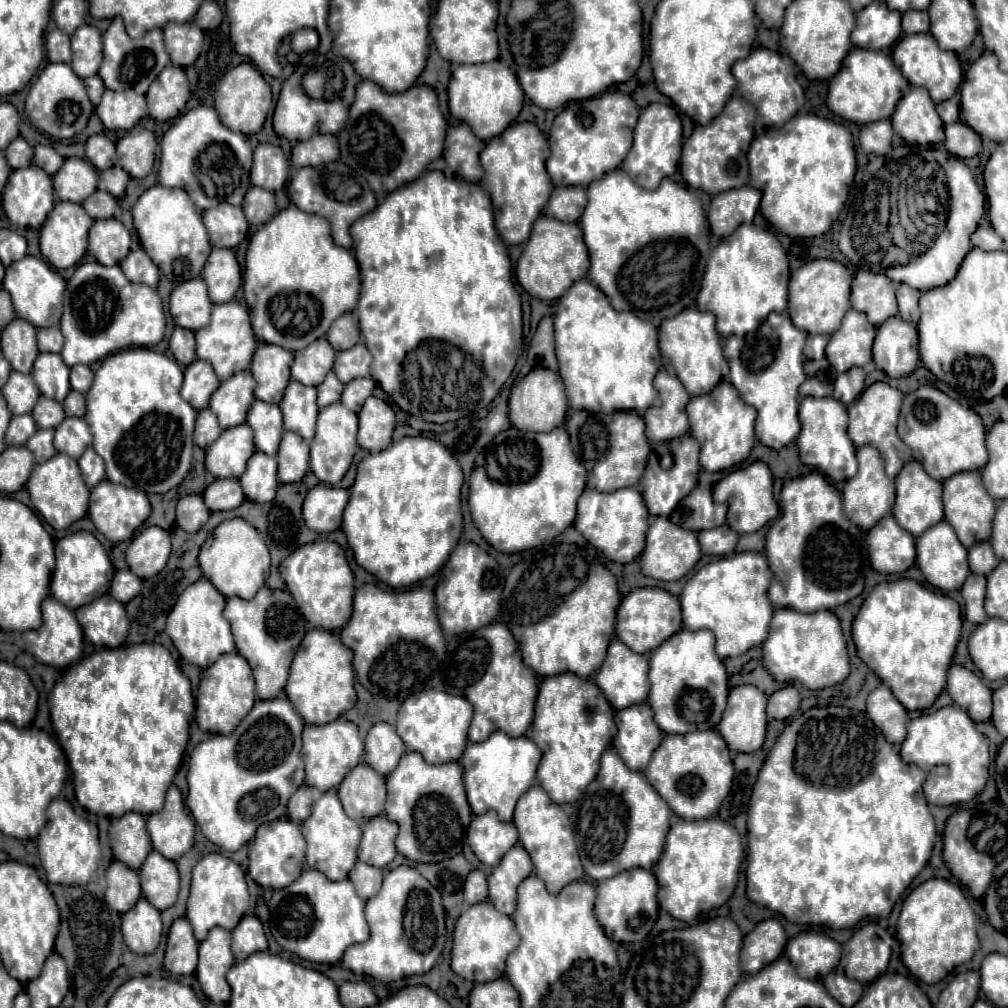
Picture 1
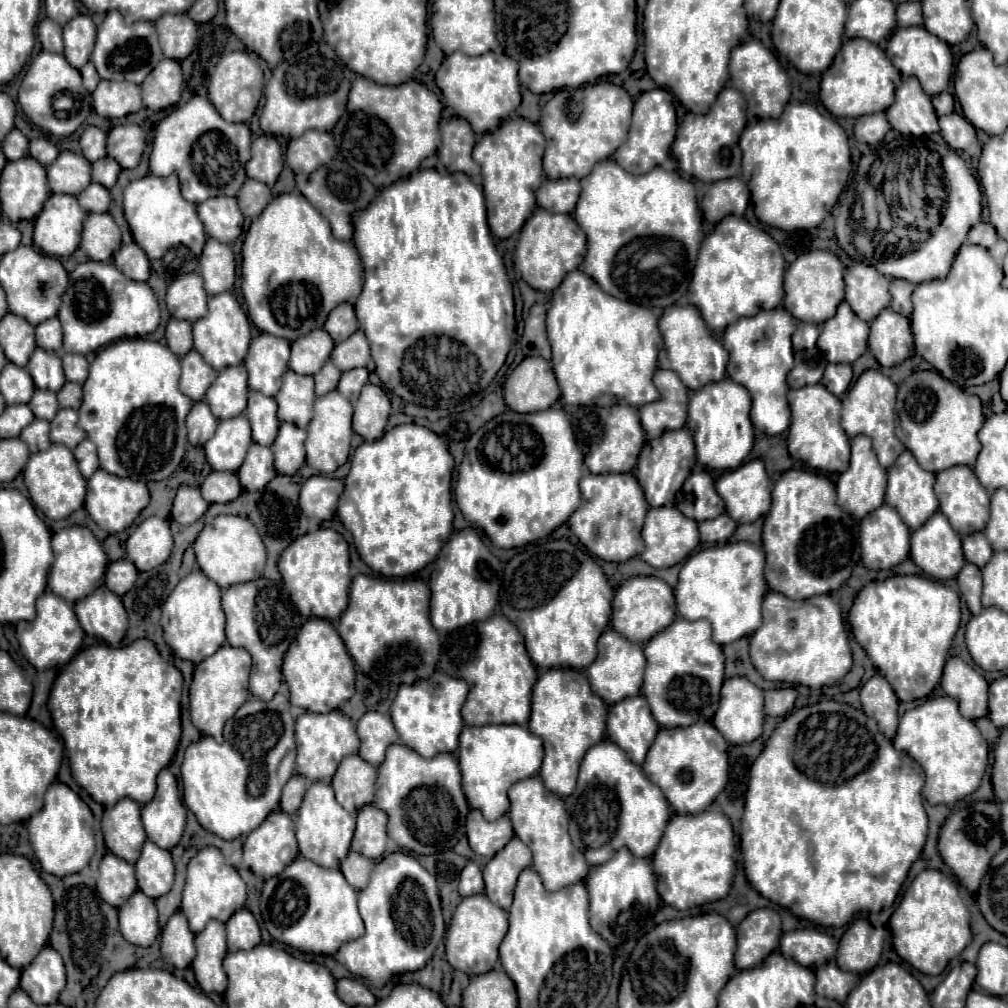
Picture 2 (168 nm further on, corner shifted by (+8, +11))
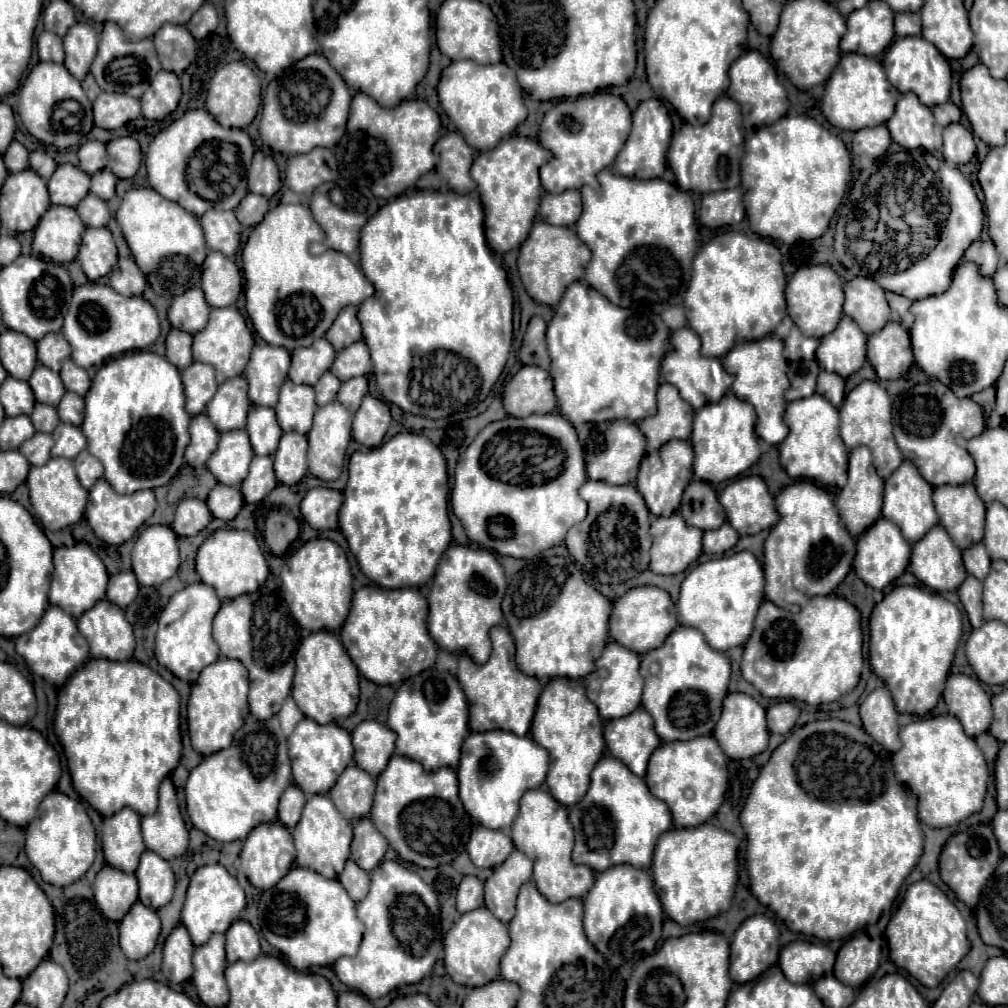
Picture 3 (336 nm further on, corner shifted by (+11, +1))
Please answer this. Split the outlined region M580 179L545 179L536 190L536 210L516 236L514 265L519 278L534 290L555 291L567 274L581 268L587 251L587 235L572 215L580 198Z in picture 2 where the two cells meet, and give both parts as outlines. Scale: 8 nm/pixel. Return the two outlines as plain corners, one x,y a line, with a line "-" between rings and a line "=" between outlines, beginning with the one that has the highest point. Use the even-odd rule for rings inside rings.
545,179
536,190
536,205
553,214
572,214
580,193
580,179
=
538,206
516,239
513,257
519,278
546,294
555,291
567,274
581,268
587,251
587,235
572,214
553,214

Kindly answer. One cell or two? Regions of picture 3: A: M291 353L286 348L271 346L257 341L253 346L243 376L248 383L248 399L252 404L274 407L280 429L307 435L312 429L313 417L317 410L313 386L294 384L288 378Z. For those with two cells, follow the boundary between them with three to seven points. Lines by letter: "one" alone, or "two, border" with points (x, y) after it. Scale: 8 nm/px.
A: two, border (288, 378), (278, 390), (278, 398), (274, 407)

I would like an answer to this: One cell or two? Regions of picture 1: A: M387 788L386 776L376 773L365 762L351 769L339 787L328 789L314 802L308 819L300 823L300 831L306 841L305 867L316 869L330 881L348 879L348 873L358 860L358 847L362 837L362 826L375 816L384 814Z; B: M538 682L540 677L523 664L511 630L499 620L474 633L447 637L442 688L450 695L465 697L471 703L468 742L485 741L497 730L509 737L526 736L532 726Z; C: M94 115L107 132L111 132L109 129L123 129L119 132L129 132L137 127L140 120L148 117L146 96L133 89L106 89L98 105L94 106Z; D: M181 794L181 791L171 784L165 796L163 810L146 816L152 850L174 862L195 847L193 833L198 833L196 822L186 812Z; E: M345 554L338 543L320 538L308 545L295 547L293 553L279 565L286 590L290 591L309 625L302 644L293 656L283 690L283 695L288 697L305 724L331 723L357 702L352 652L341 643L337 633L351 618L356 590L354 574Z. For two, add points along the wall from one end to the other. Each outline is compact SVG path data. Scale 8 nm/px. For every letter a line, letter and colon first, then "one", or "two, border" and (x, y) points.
A: two, border (338, 788), (337, 795), (343, 810), (360, 825)
B: one
C: one
D: one
E: two, border (309, 627), (320, 627), (337, 631)

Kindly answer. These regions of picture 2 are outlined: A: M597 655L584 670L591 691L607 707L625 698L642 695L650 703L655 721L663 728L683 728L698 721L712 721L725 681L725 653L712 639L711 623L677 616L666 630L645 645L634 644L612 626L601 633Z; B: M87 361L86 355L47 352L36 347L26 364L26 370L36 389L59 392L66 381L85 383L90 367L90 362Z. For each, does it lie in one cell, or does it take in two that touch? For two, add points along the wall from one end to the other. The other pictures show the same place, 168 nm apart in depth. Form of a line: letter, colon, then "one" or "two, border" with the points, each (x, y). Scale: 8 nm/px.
A: two, border (642, 645), (646, 664), (639, 691), (641, 693)
B: two, border (60, 353), (62, 369), (66, 380)

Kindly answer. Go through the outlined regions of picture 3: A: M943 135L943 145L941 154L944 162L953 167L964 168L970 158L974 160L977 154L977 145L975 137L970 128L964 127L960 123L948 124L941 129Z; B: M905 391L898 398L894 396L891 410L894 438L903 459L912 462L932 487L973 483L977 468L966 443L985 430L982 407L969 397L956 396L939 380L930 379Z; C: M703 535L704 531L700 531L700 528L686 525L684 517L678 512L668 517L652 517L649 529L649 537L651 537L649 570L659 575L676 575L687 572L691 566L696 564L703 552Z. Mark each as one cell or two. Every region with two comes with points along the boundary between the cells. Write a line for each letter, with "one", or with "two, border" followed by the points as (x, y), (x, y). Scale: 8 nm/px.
A: one
B: one
C: one

